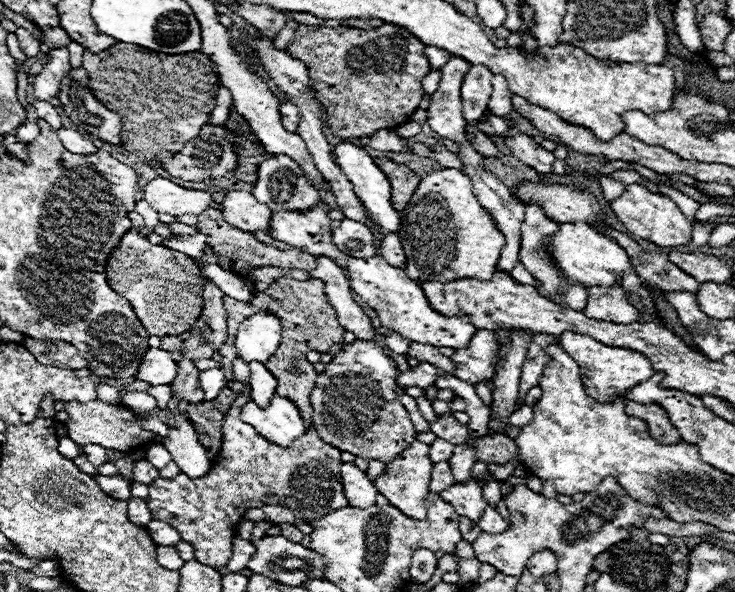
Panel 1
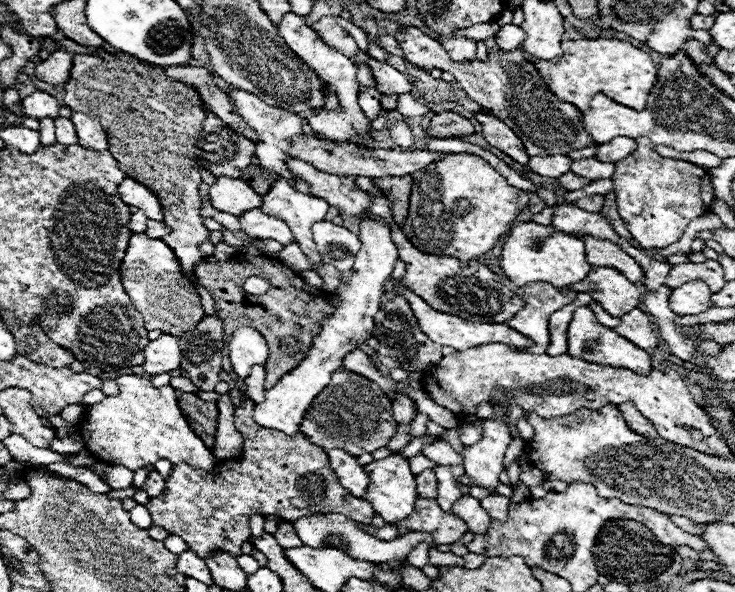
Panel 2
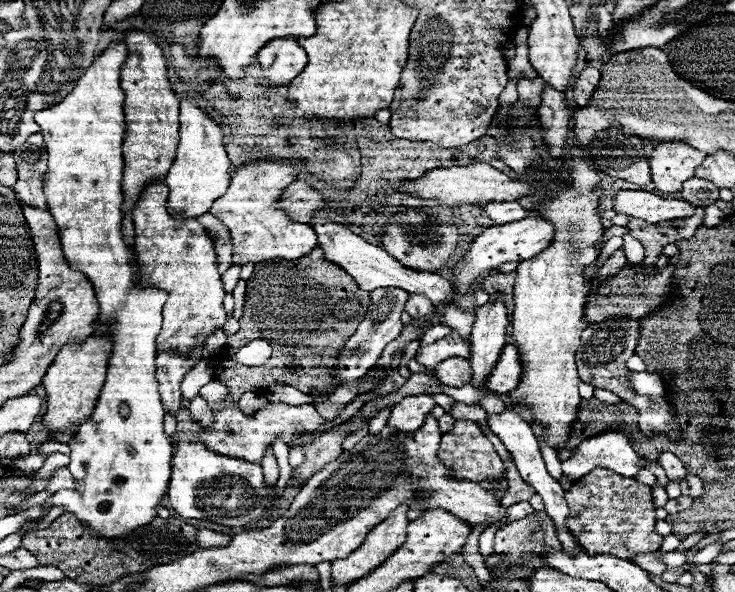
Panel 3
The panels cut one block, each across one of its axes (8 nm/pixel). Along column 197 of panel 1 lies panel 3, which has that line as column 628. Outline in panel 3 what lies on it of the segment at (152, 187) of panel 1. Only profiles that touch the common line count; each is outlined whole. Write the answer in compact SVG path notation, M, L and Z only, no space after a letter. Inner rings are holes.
M618 190L618 194L614 196L614 210L618 214L628 214L632 218L658 224L690 216L690 212L694 212L694 206L676 198L660 198L658 194L644 190Z

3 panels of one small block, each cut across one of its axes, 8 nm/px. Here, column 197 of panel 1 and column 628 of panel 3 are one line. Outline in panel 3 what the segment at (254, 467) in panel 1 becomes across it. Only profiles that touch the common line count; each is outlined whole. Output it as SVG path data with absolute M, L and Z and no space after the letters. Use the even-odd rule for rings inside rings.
M596 468L570 486L566 502L570 508L566 528L586 552L610 552L612 556L630 560L630 556L636 554L656 552L662 544L662 536L654 530L656 508L652 504L650 486L638 480L626 480L612 470Z

